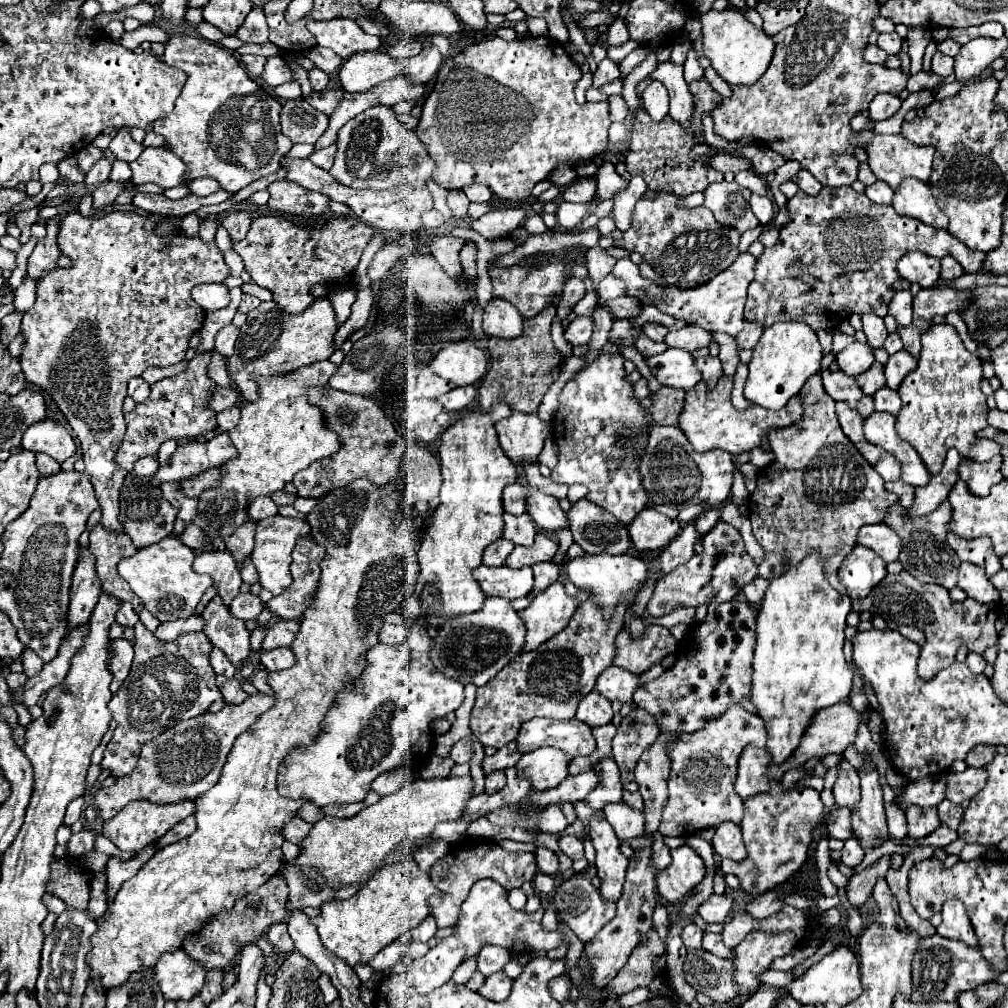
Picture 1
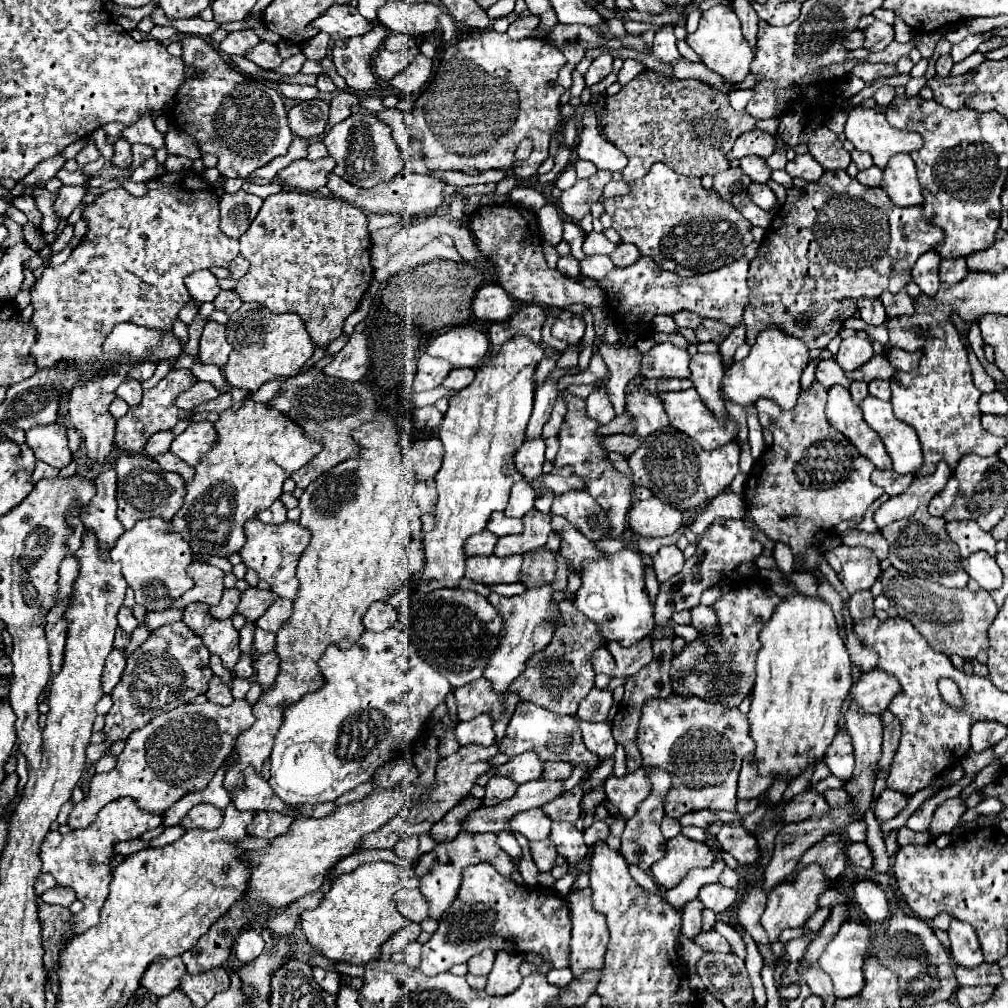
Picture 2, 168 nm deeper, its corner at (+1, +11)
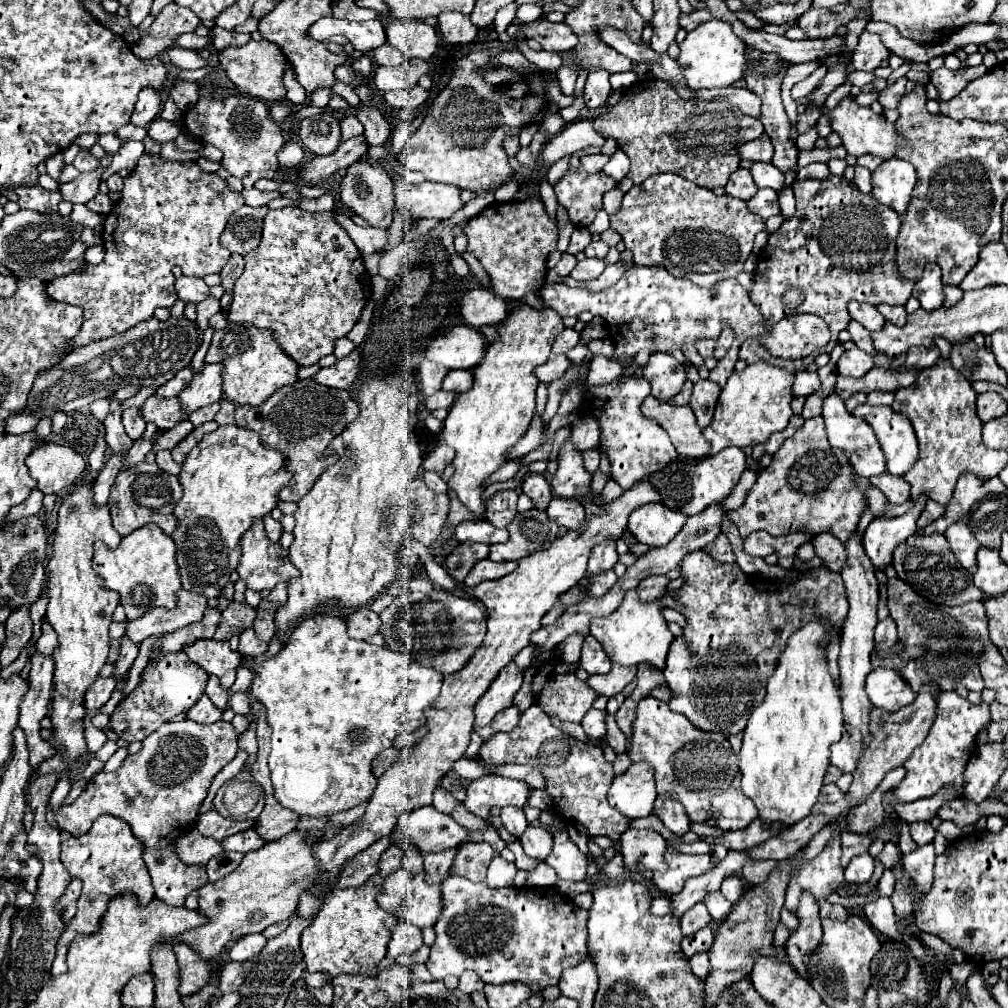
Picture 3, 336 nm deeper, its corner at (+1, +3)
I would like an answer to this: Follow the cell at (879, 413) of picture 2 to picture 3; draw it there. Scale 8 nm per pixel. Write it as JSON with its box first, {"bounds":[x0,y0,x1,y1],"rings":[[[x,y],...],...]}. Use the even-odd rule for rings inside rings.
{"bounds":[853,404,919,476],"rings":[[[871,404],[857,406],[853,414],[869,422],[869,426],[875,430],[881,450],[885,452],[887,458],[889,474],[903,476],[913,468],[913,464],[919,458],[919,450],[915,432],[907,416],[893,412],[889,406],[871,406]]]}

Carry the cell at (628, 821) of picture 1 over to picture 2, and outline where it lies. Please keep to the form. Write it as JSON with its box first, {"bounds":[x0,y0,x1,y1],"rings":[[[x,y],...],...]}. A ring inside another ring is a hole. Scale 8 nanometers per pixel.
{"bounds":[605,768,653,818],"rings":[[[637,768],[637,772],[625,772],[623,776],[609,776],[605,782],[607,798],[619,808],[619,814],[625,818],[633,818],[639,802],[643,802],[653,784],[649,784],[649,776],[645,768]]]}

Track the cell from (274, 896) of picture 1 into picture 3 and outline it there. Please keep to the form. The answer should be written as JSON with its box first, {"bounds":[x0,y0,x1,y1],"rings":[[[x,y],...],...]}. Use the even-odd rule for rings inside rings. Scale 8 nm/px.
{"bounds":[175,944,213,996],"rings":[[[177,944],[175,954],[177,954],[177,962],[179,962],[179,972],[181,972],[181,986],[179,986],[181,996],[195,994],[205,984],[209,984],[209,978],[213,972],[211,960],[201,958],[187,944]]]}

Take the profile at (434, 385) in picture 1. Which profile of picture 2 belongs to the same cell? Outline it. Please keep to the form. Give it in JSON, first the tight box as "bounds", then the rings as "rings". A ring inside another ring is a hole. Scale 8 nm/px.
{"bounds":[413,354,451,392],"rings":[[[423,354],[419,358],[419,364],[417,364],[413,390],[421,392],[421,390],[437,388],[445,380],[449,370],[451,370],[451,364],[445,364],[445,360],[437,360],[437,358],[429,356],[429,354]]]}

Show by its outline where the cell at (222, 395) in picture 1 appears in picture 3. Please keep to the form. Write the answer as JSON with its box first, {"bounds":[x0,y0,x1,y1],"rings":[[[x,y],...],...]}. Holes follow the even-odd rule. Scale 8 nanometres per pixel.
{"bounds":[141,396,189,430],"rings":[[[151,396],[141,406],[141,412],[143,412],[145,422],[155,422],[157,428],[165,428],[165,430],[169,430],[189,418],[189,414],[181,408],[181,400],[177,400],[177,398]]]}

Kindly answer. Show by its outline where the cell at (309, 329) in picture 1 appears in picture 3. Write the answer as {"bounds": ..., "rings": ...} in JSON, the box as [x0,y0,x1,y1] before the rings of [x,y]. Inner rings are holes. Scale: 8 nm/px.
{"bounds":[205,324,299,406],"rings":[[[229,324],[227,328],[217,330],[205,360],[225,364],[223,394],[239,406],[243,404],[259,406],[261,402],[267,400],[267,396],[271,396],[279,388],[293,384],[299,372],[297,362],[289,354],[285,354],[285,350],[275,340],[273,332],[257,328],[253,324]]]}

